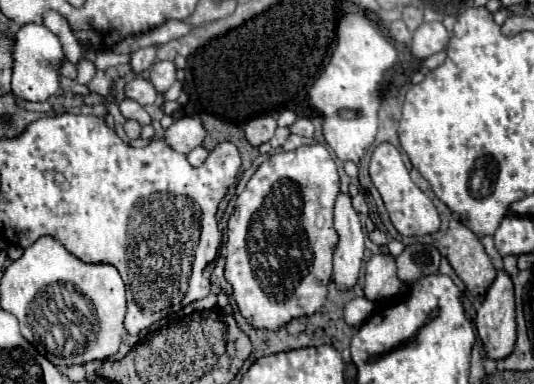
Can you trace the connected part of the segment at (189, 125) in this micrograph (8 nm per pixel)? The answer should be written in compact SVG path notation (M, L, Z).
M180 117L180 119L176 119L168 129L166 129L166 143L174 149L174 151L178 151L178 153L190 153L194 147L200 147L202 145L202 141L204 141L204 137L206 137L206 127L202 125L202 121L198 119L198 117Z

